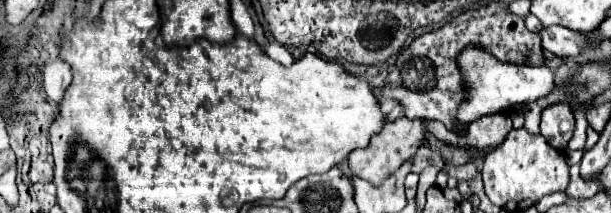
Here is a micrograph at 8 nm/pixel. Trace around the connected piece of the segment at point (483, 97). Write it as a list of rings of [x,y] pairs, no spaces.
[[[477,44],[465,46],[459,56],[457,56],[457,68],[461,70],[463,78],[463,92],[465,100],[461,102],[457,110],[457,128],[461,134],[465,134],[467,126],[483,116],[495,116],[503,112],[513,112],[543,94],[549,94],[555,90],[553,82],[553,72],[547,66],[523,66],[523,64],[511,64],[511,62],[501,62],[489,50],[483,50]]]

